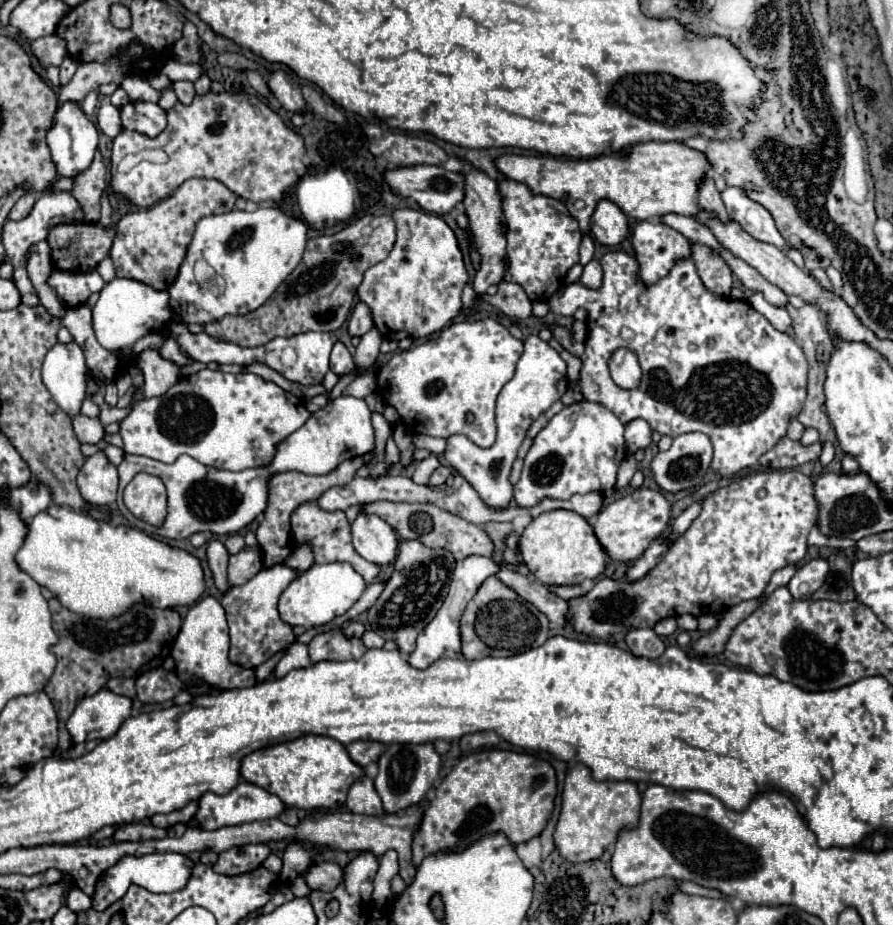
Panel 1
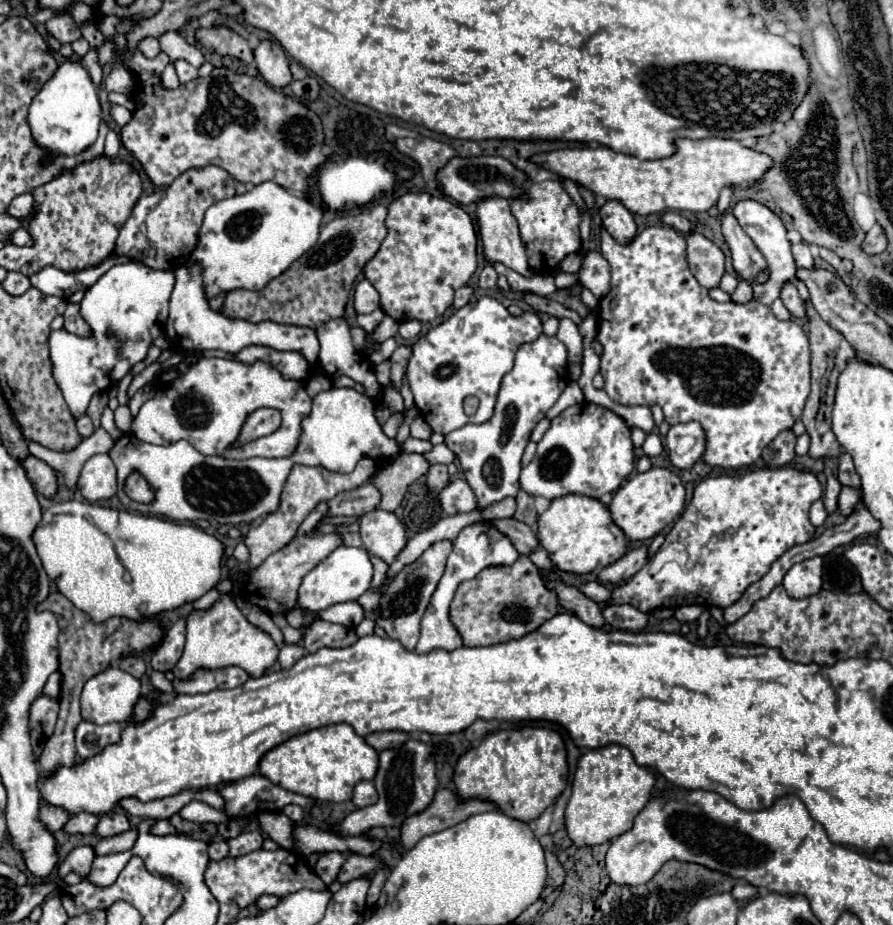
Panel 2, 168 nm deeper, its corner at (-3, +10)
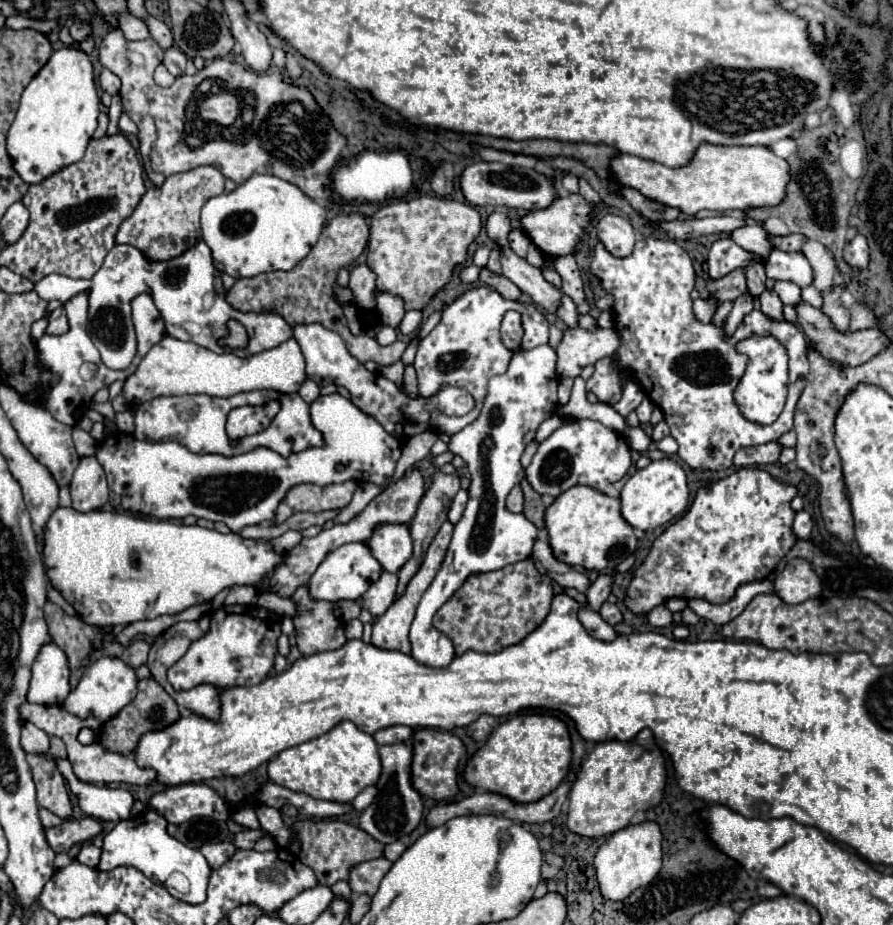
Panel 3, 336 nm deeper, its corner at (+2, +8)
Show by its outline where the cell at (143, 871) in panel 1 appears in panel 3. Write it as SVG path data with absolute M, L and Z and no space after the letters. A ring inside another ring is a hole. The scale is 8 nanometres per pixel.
M143 811L135 819L119 821L105 835L103 853L101 853L101 861L99 861L97 869L111 871L119 865L131 865L131 867L139 869L143 875L147 875L149 879L159 881L159 883L167 881L167 877L173 871L179 871L189 879L190 883L190 890L182 900L193 905L199 905L205 901L205 889L207 889L207 881L211 875L211 867L207 865L201 851L191 849L191 847L183 845L181 841L177 841L175 837L171 837L167 833L167 821L163 819L163 815L159 815L155 811Z

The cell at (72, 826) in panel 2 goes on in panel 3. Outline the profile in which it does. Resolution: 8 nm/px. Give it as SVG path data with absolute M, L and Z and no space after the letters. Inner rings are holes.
M39 809L39 819L41 819L41 823L43 823L45 827L57 827L57 825L63 823L63 821L73 821L73 817L59 819L55 813L51 813L51 811L47 811L47 809Z

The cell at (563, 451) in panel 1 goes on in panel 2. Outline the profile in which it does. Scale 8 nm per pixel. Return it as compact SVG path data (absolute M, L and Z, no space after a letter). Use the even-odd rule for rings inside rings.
M582 403L580 407L568 407L562 415L552 419L550 429L538 443L538 451L534 461L522 469L520 475L520 487L534 495L534 497L546 497L556 499L568 493L580 493L588 497L602 497L604 493L614 493L620 483L632 473L634 469L634 445L630 439L630 427L624 425L624 419L616 413L594 405L594 403Z

